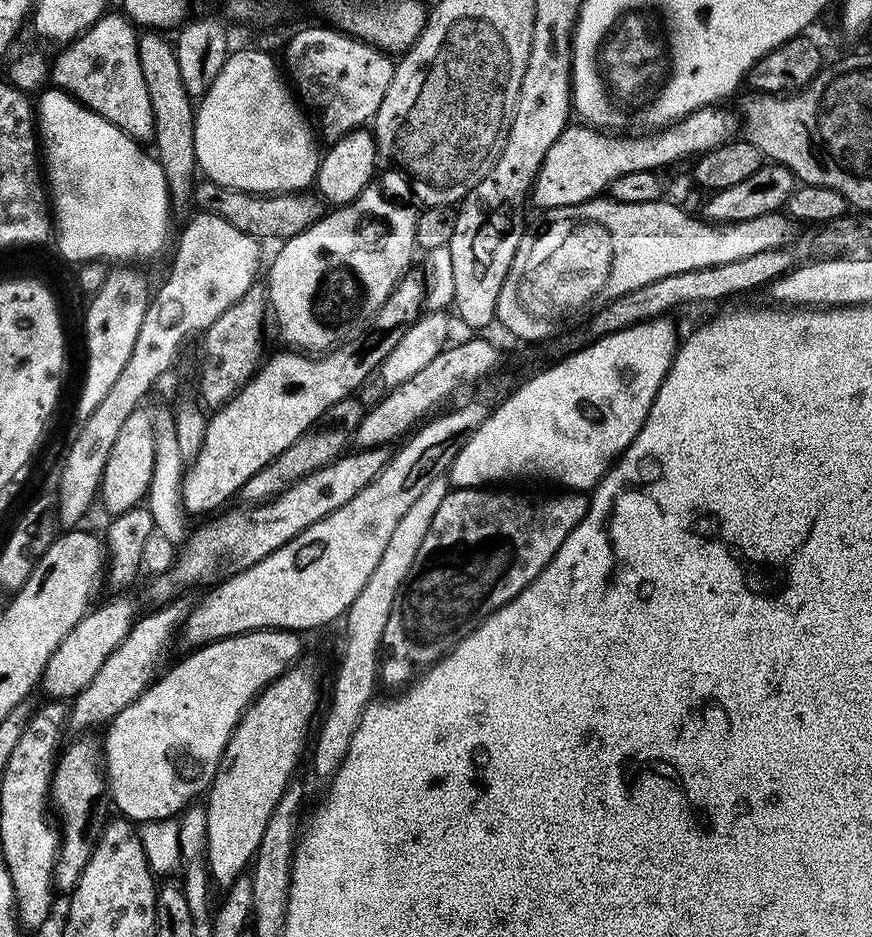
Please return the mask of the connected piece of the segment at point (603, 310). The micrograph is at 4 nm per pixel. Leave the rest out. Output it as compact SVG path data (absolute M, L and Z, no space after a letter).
M791 247L775 248L774 250L766 250L762 254L754 254L751 258L744 258L742 262L728 262L726 266L712 266L703 268L702 270L686 270L682 274L670 274L670 278L658 278L658 282L650 282L646 286L642 286L633 292L622 294L618 298L614 298L608 304L603 304L597 308L595 312L587 317L589 337L599 338L601 336L609 336L623 328L629 328L635 324L641 324L646 320L658 320L667 317L668 312L672 312L675 308L680 308L683 304L696 304L699 300L724 300L727 296L736 296L739 292L752 292L755 288L771 285L773 280L777 280L779 276L784 276L797 267L798 259L792 253Z

